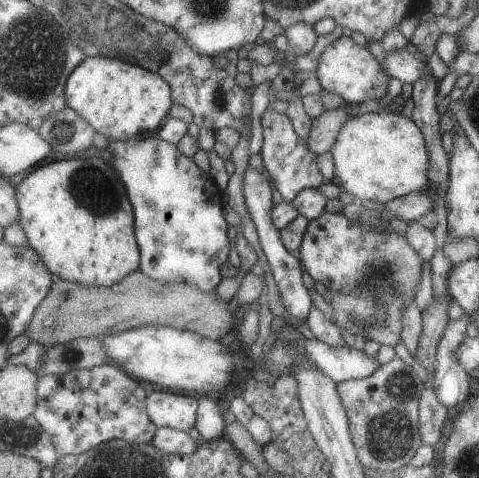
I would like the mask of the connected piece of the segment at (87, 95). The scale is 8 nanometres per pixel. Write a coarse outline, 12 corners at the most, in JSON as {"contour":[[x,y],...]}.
{"contour":[[87,57],[67,102],[108,140],[156,134],[170,82]]}

